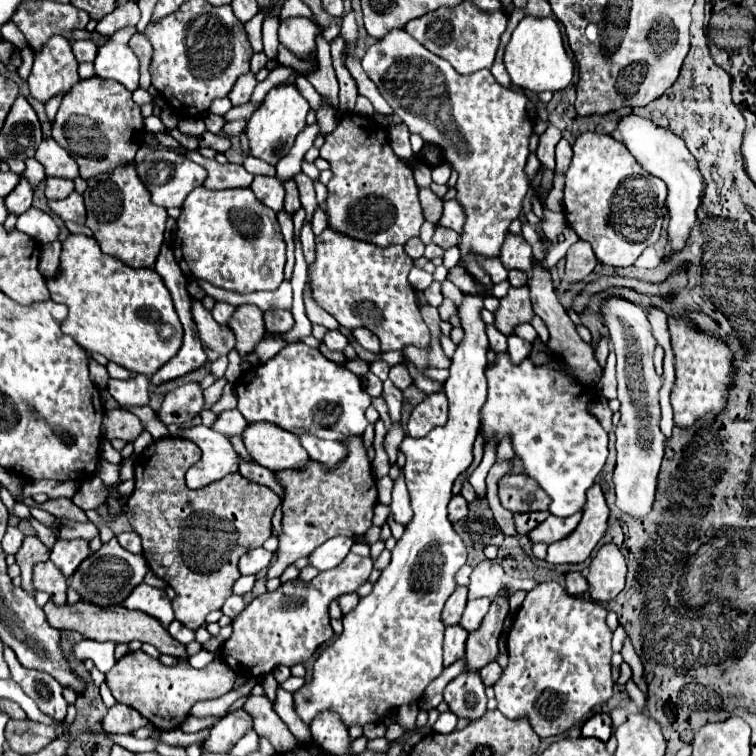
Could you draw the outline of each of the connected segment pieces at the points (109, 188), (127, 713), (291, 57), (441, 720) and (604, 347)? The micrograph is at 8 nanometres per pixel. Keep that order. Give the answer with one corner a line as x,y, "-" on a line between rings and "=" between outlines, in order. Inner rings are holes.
118,167
110,175
100,175
88,179
88,189
84,191
86,205
86,227
92,229
92,237
98,241
102,253
112,255
126,263
128,267
152,269
160,247
164,243
166,229
166,209
152,205
148,189
136,179
134,167
=
120,703
110,707
108,713
100,721
104,731
108,731
108,733
134,733
136,729
144,727
146,723
148,721
144,717
140,717
140,713
136,713
136,709
132,709
128,705
120,705
=
282,44
278,46
278,61
285,66
291,66
295,70
307,71
309,74
313,72
313,61
304,61
298,59
292,52
290,52
=
444,711
444,713
440,713
440,717
438,717
438,721
434,723
434,731
436,733
452,733
454,731
454,727
456,727
456,717
450,713
450,711
=
600,339
598,347
594,349
594,355
602,368
606,365
606,360
610,352
610,343
607,339

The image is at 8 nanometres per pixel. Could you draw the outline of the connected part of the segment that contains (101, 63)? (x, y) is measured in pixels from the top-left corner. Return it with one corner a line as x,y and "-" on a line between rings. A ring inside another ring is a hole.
124,27
116,31
100,49
94,61
96,75
102,79
114,79
122,83
128,91
138,87
138,57
128,47
130,37
136,33
134,27

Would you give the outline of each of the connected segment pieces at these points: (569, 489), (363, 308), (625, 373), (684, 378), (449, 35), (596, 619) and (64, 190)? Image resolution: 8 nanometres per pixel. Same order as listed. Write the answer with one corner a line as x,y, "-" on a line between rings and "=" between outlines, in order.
498,353
496,365
488,367
486,377
488,401
482,407
482,433
486,441
490,441
490,437
500,441
504,435
512,435
514,451
524,465
524,473
536,479
552,499
550,513
556,517
582,513
586,505
586,491
594,485
594,479
602,471
608,457
608,433
588,413
588,403
598,397
598,391
584,389
584,385
580,385
568,369
564,369
564,361
560,359
552,359
542,367
536,367
530,359
524,359
520,365
512,365
508,353
=
324,229
322,235
316,237
316,263
310,267
312,297
340,325
344,325
348,329
368,327
380,339
380,353
404,349
408,345
414,345
418,349
428,349
430,347
430,329
426,327
426,323
420,315
420,307
416,303
416,291
408,283
410,269
412,269
412,259
404,253
404,247
400,247
400,245
378,247
372,243
344,237
340,233
328,233
328,229
=
624,299
604,301
604,321
610,329
610,337
616,351
616,373
618,373
618,401
620,401
620,423
616,431
618,461
614,469
616,485
616,507
622,513
642,517
652,509
656,475
664,455
664,433
660,431
660,403
658,393
662,379
654,371
654,349
656,339
652,335
646,313
=
670,317
668,329
670,329
672,349
676,357
676,385
672,391
674,423
678,427
688,427
700,417
704,417
704,413
718,415
726,407
728,385
734,379
732,355
728,347
722,345
716,337
696,331
690,319
=
462,1
456,7
440,7
420,19
412,19
404,29
420,41
428,51
446,59
458,73
468,75
478,69
490,69
500,45
500,35
506,31
508,13
504,9
482,11
472,1
=
554,581
540,583
532,591
528,591
506,635
508,665
502,679
494,685
498,711
508,719
526,717
538,737
552,737
562,735
574,723
582,721
596,705
606,703
612,697
614,689
610,671
612,631
606,625
606,615
608,611
598,603
580,597
568,597
564,587
=
48,177
46,179
46,197
48,199
64,199
74,191
74,183
70,179

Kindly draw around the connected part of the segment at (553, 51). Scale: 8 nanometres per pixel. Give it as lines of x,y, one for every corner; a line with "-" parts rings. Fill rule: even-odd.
526,15
518,23
518,27
512,33
512,39
506,45
504,65
506,65
506,71
510,73
510,79
514,85
534,91
534,93
560,91
560,89
568,87
568,83
574,77
574,63
566,55
560,25
552,17
536,19
536,17

